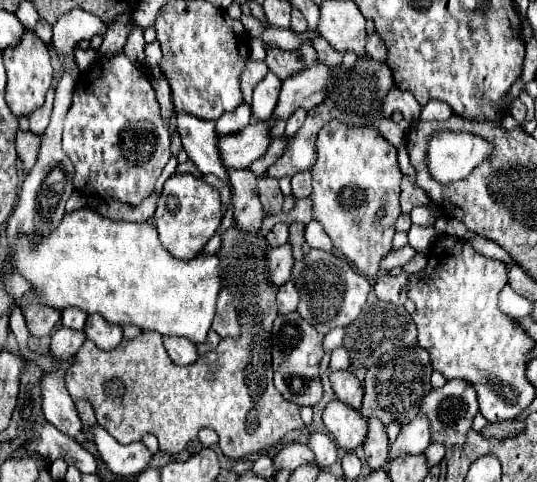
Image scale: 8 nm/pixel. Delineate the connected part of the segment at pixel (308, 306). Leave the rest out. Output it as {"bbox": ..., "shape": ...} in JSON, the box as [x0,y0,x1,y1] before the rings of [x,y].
{"bbox":[290,249,370,335],"shape":[[[310,249],[310,253],[304,255],[304,261],[294,261],[290,279],[300,287],[300,303],[296,311],[322,335],[334,327],[350,325],[362,311],[370,291],[368,279],[360,275],[348,259],[320,249]]]}

